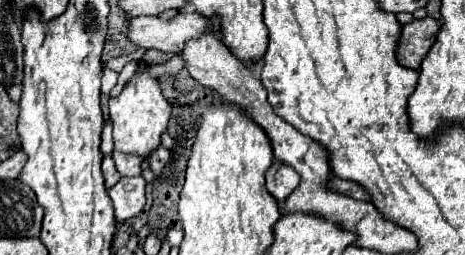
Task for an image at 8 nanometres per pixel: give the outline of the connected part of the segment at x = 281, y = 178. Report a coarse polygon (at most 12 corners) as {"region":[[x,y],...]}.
{"region":[[278,164],[266,172],[266,188],[278,202],[298,186],[298,172]]}

